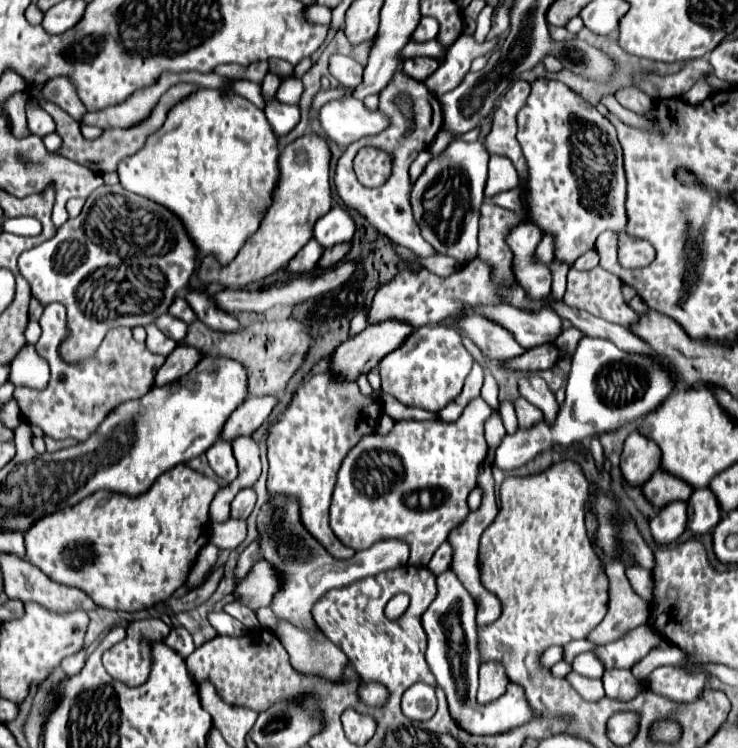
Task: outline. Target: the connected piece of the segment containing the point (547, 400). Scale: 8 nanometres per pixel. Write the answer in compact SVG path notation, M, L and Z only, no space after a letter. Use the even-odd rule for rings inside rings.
M536 375L522 377L522 379L518 379L518 391L524 399L528 399L532 405L542 409L546 421L552 421L552 417L556 417L558 403L556 403L554 393L550 391L550 387L544 379L540 379Z

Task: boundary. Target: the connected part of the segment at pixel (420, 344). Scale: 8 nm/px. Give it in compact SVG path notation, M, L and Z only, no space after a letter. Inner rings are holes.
M418 327L408 337L408 341L404 341L404 347L388 353L388 357L384 357L384 361L380 363L382 391L396 397L408 407L440 411L460 395L472 363L474 359L462 345L460 333L454 327Z

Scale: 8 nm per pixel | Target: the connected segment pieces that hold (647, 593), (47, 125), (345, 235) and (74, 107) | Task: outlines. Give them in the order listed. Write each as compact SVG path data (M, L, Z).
M627 567L625 574L634 591L648 604L652 603L652 591L654 582L650 571L640 567Z
M30 99L26 103L26 117L28 117L28 129L34 133L34 135L48 135L54 131L54 119L46 113L42 108L36 107Z
M336 205L324 217L320 217L320 221L314 227L314 237L324 247L332 247L350 241L354 237L354 231L356 231L356 223L348 213L348 209Z
M56 77L56 79L48 81L48 85L44 87L44 97L54 101L56 105L60 105L60 108L66 113L70 113L76 121L80 121L86 113L86 107L80 101L76 89L72 89L72 87L74 85L66 77Z

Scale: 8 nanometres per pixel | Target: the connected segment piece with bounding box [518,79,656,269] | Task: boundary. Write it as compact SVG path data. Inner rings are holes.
M536 81L526 105L518 113L518 143L528 165L528 181L524 187L528 203L528 219L542 235L554 237L554 259L572 265L580 255L594 249L596 237L602 231L618 233L618 261L624 269L646 267L654 261L654 247L638 237L626 233L626 175L622 165L622 147L614 125L600 115L592 103L570 91L558 81Z

